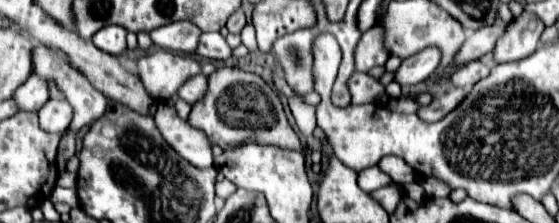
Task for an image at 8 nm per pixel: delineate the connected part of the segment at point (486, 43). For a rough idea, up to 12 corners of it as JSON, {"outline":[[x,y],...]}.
{"outline":[[504,24],[476,30],[464,42],[456,64],[492,52]]}

